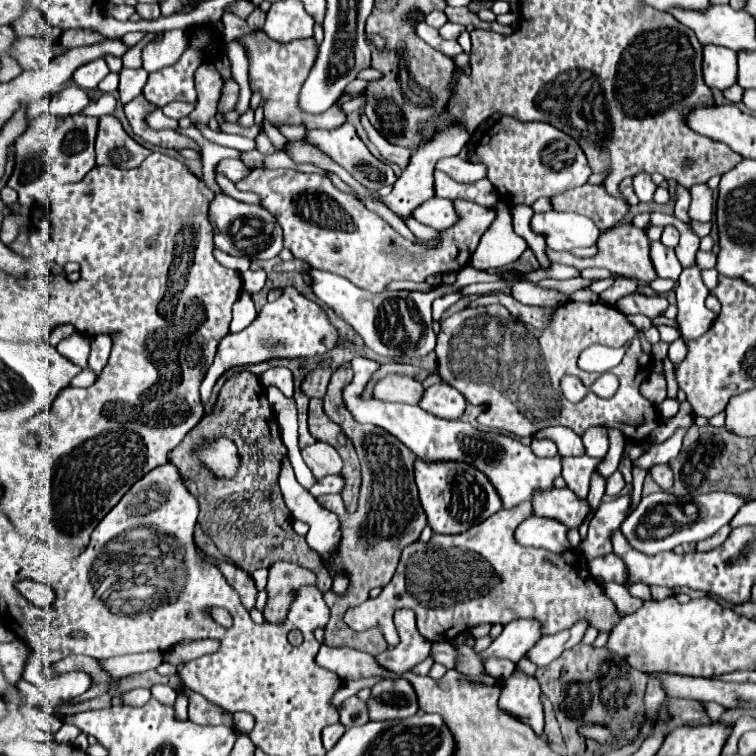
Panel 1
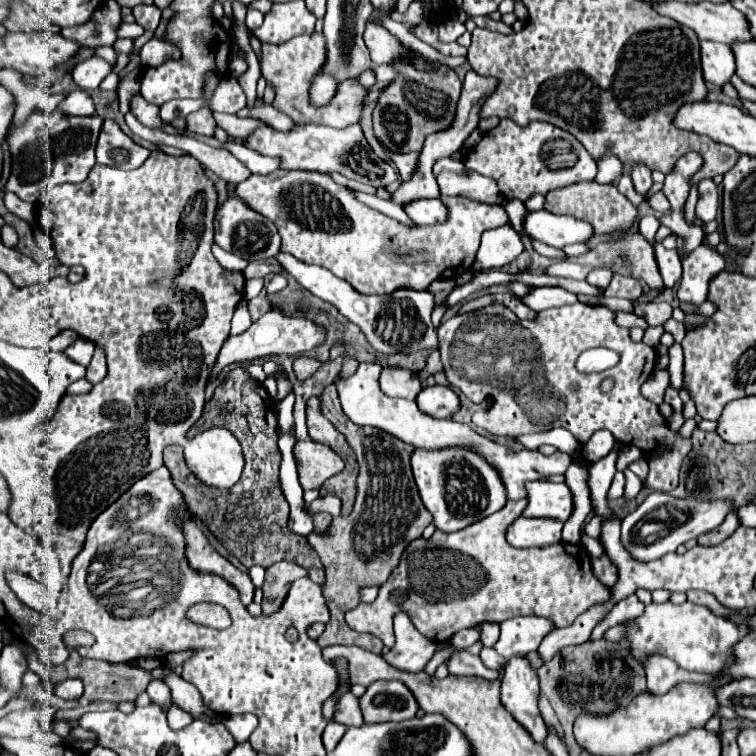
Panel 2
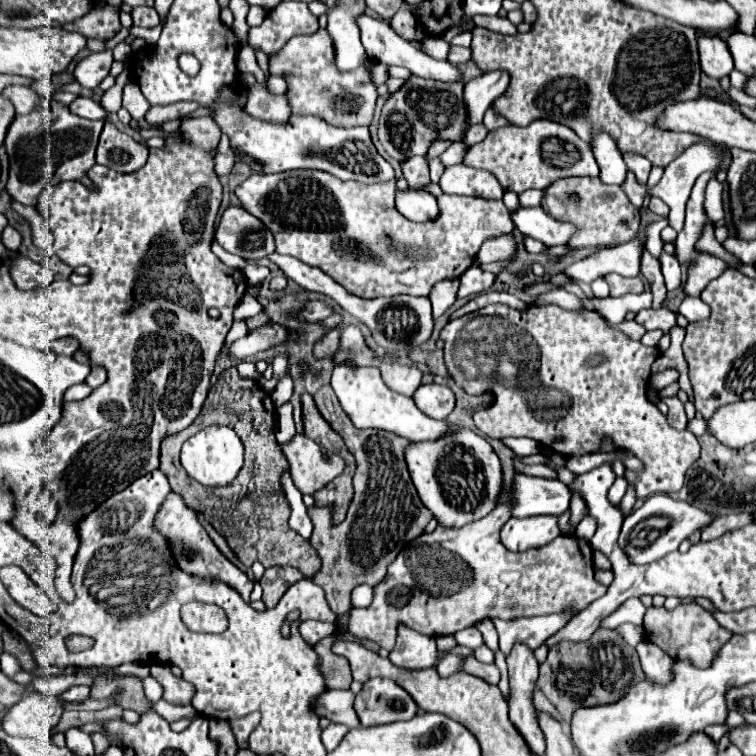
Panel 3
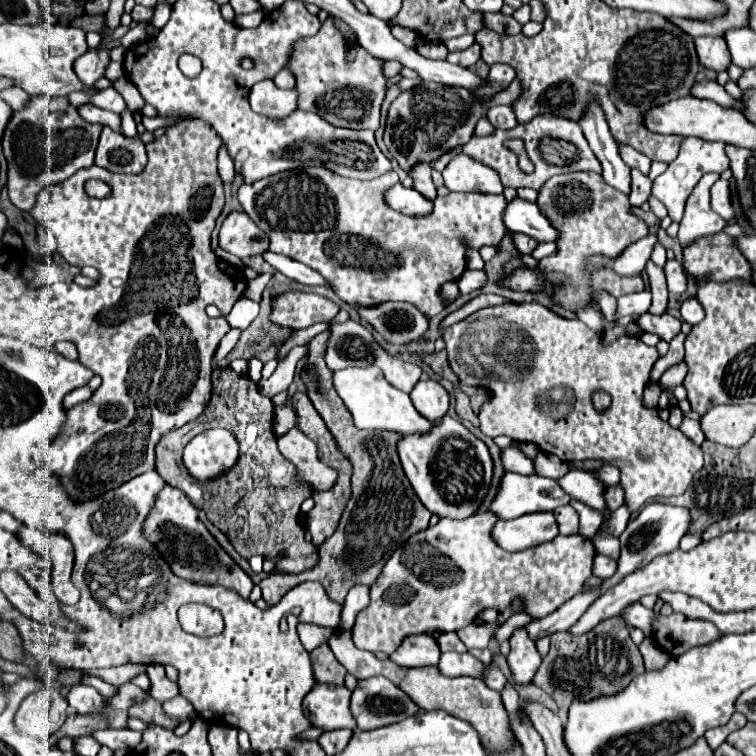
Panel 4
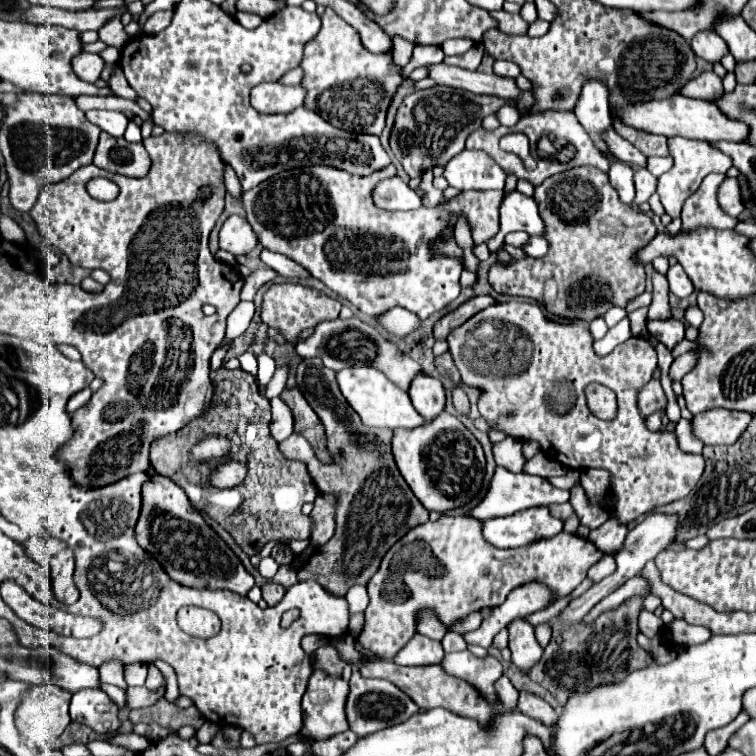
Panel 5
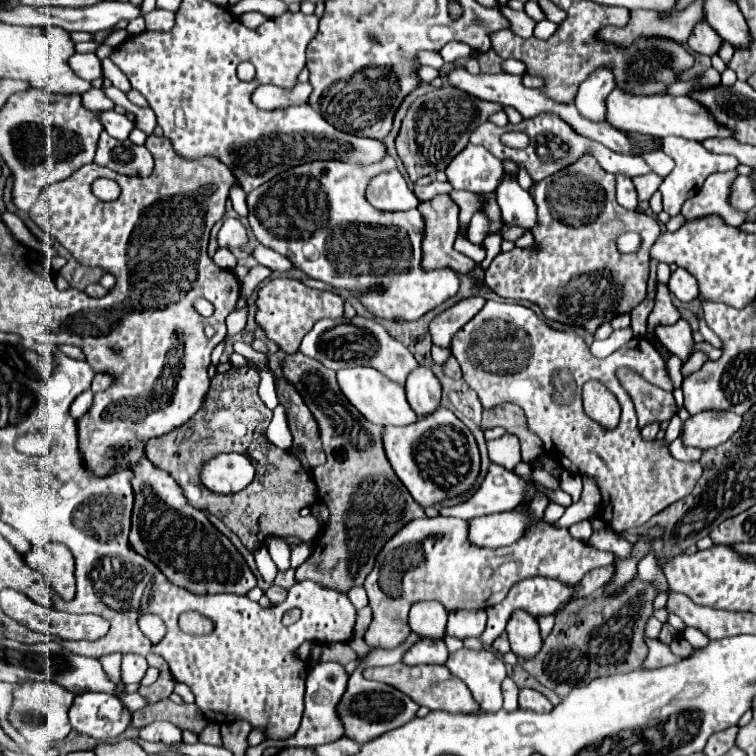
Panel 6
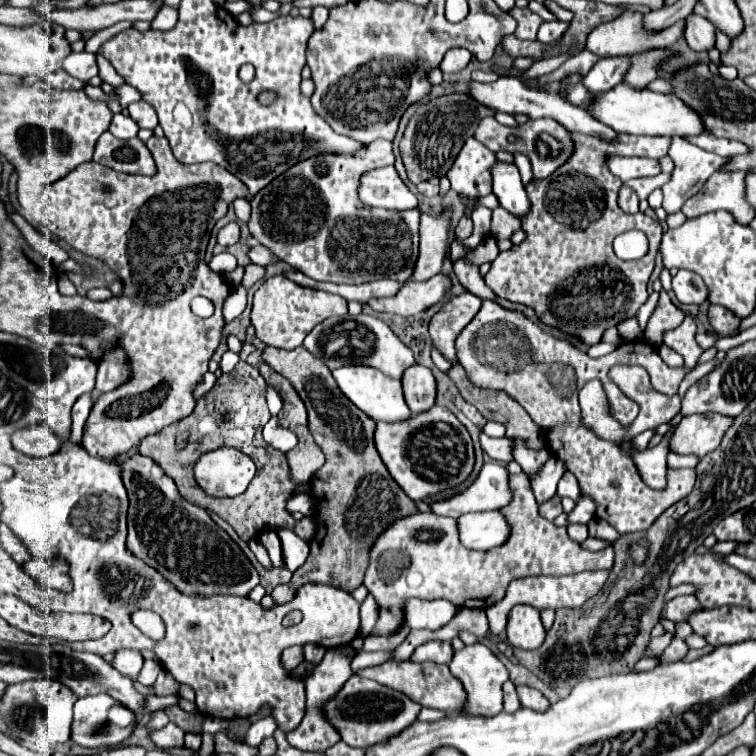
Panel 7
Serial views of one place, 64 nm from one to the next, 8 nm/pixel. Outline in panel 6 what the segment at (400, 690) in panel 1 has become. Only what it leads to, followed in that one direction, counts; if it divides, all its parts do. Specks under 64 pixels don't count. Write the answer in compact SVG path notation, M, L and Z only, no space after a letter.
M358 668L350 676L348 688L346 688L340 704L336 706L336 710L338 710L338 716L344 726L344 736L354 740L356 744L366 744L368 740L374 740L376 736L382 736L384 732L400 728L408 720L412 720L418 712L418 704L388 684L366 680L362 676L362 670Z

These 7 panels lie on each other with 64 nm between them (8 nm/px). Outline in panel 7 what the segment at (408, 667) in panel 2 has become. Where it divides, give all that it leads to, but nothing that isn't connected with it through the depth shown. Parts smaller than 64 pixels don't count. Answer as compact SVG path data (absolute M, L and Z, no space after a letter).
M426 642L418 646L412 654L412 662L436 662L436 664L450 664L454 656L450 642Z

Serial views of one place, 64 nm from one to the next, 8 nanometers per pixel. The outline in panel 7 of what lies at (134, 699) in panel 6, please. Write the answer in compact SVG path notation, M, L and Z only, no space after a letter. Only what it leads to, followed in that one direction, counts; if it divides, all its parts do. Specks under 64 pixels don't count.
M173 694L169 696L146 695L146 708L148 712L154 712L167 706L177 705L180 696Z

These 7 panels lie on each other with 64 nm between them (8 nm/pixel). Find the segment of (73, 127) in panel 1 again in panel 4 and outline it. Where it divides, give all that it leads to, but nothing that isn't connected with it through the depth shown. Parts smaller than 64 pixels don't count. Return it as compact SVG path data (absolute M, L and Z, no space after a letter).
M32 96L6 124L2 150L8 162L8 194L16 208L32 210L42 188L58 184L80 168L92 166L102 132L100 124L86 122L64 96Z

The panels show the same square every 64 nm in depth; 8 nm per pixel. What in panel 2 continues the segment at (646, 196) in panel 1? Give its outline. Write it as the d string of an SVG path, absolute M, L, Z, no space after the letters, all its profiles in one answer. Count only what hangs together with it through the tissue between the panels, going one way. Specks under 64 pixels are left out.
M634 164L634 168L632 168L632 182L634 182L634 186L636 186L636 190L642 194L642 196L646 196L646 192L650 190L650 186L652 186L652 178L650 178L650 168L646 166L646 164Z

